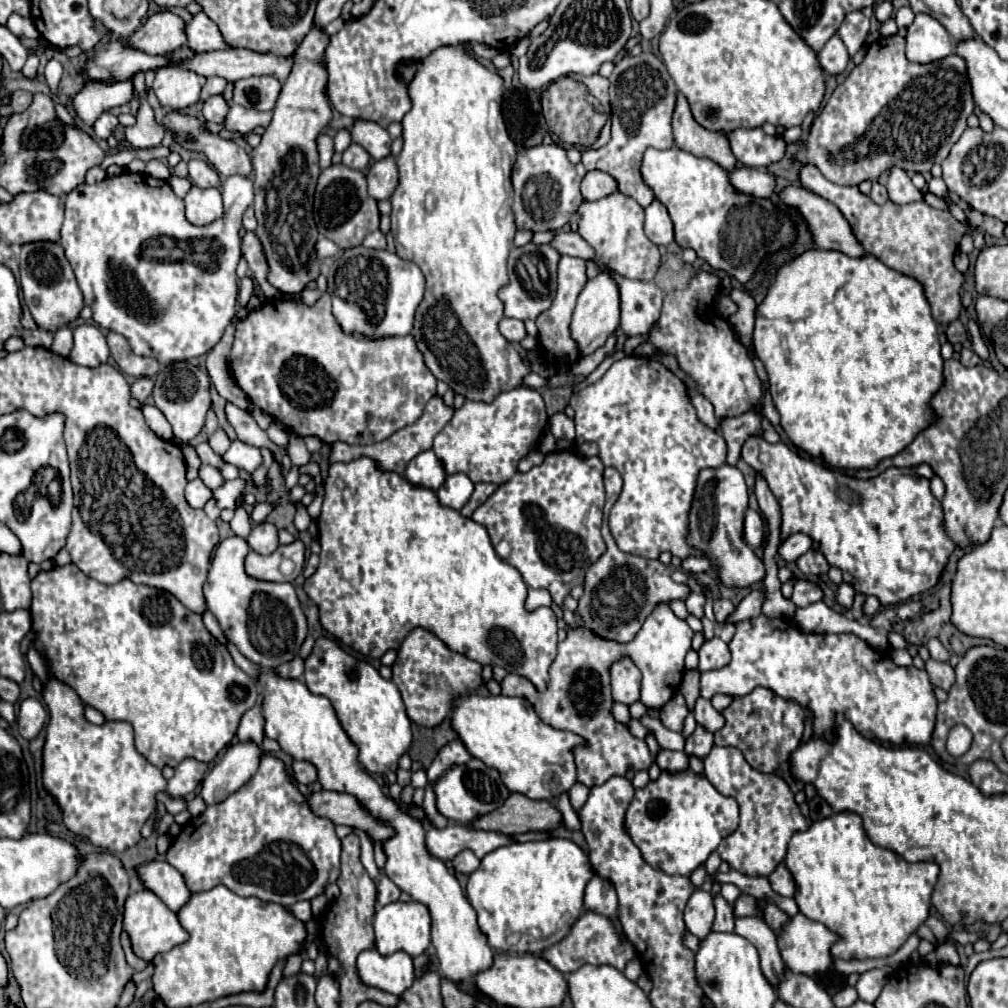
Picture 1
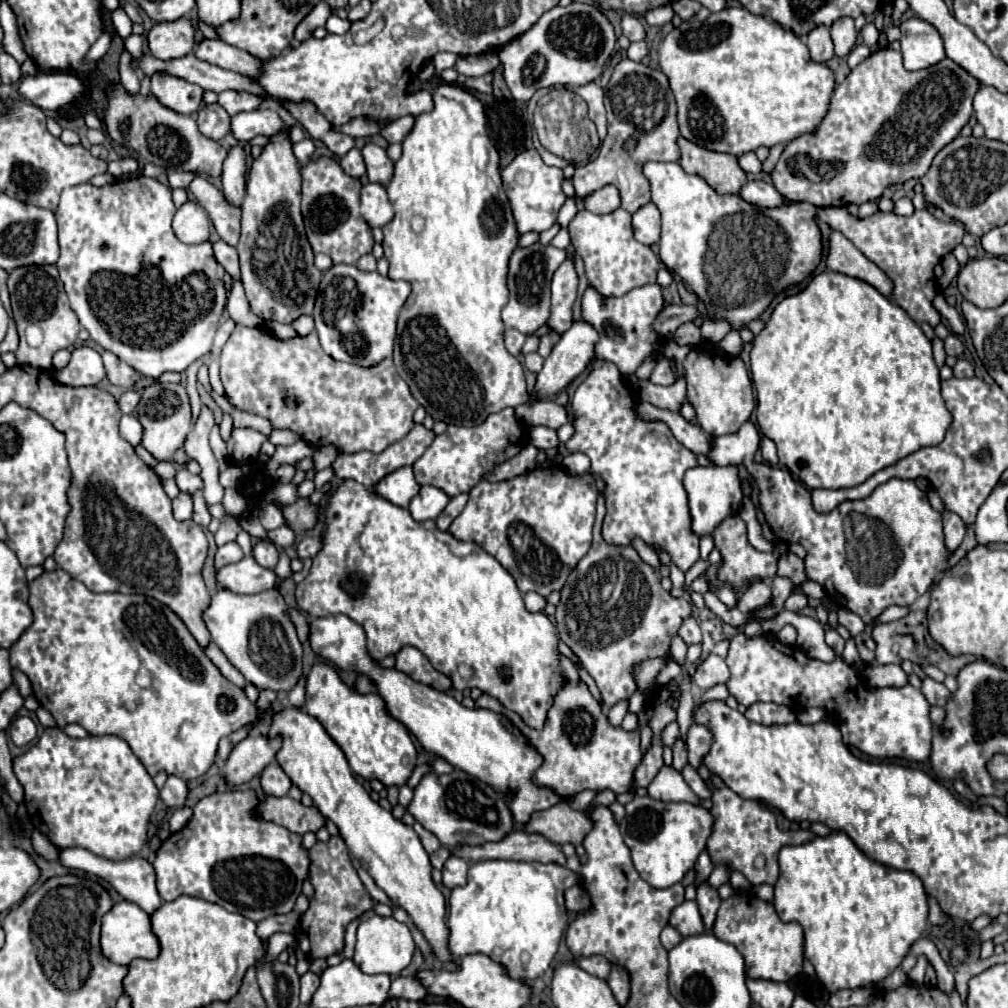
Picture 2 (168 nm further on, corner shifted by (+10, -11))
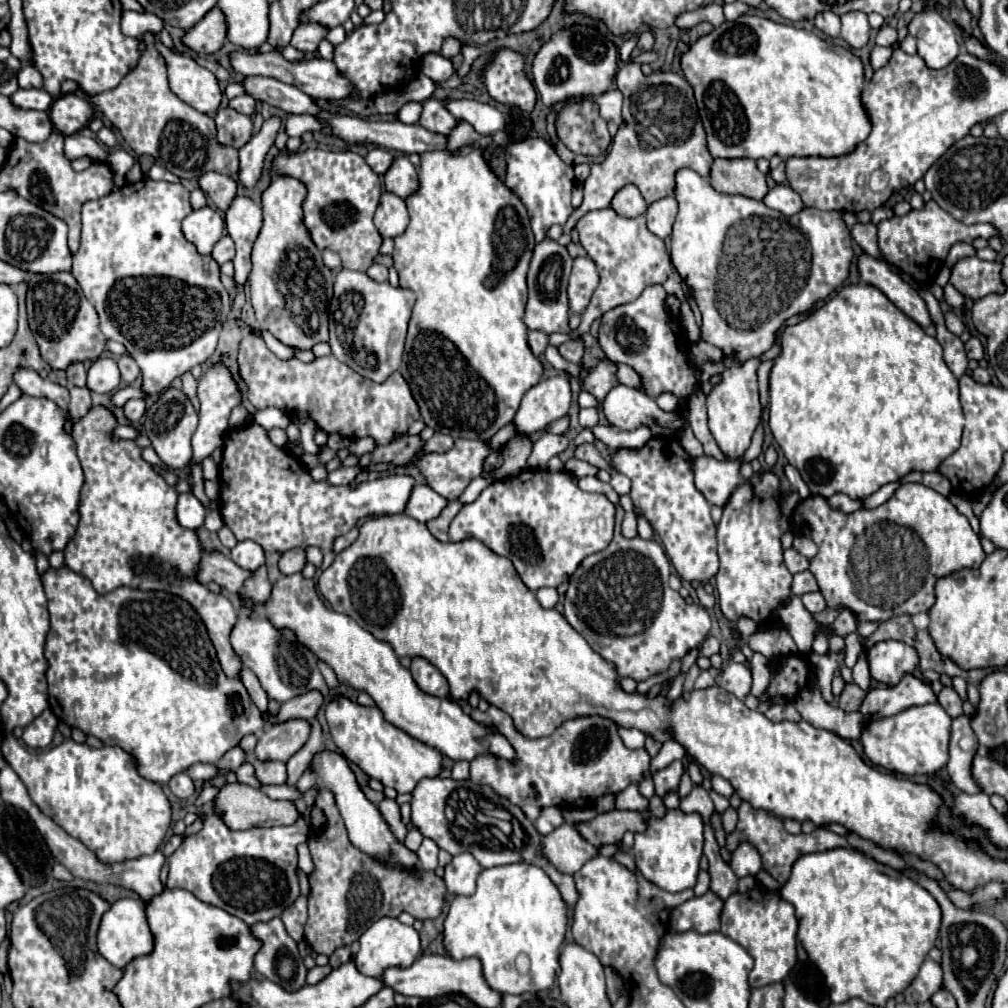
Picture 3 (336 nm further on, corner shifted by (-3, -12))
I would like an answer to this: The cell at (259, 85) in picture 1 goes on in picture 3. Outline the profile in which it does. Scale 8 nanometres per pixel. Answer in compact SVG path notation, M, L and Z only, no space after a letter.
M242 95L242 97L234 97L234 99L230 101L230 107L236 109L238 113L252 115L254 109L256 109L256 101L254 101L252 97L248 97L248 95Z

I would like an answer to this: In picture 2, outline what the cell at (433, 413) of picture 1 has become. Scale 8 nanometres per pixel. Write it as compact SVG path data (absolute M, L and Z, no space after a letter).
M415 424L405 438L389 444L383 452L373 454L373 452L361 450L361 452L355 452L355 454L339 454L339 458L333 462L333 468L335 468L335 474L339 478L351 478L351 480L355 480L355 482L359 482L367 488L373 488L389 472L393 472L397 468L403 468L403 466L411 466L413 460L417 460L425 452L425 448L433 442L433 438L435 438L435 434L431 430L427 430L423 424Z

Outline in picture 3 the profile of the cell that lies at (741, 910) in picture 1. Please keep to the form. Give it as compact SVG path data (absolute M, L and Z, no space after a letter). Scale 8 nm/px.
M750 891L746 893L746 899L740 893L728 897L722 909L720 931L726 937L732 937L754 957L754 969L750 971L750 987L764 987L770 983L778 983L798 963L798 953L796 953L798 921L794 917L794 907L782 901L774 893L768 893L760 899L750 899Z

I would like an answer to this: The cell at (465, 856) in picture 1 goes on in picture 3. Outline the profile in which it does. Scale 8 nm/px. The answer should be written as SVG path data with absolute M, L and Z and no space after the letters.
M460 853L452 859L450 865L444 869L444 883L448 893L452 895L472 895L476 889L476 879L482 867L470 853Z

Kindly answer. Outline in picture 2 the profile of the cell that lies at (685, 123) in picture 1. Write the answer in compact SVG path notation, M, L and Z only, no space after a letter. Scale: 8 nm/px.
M679 138L681 168L687 174L701 176L717 194L739 194L747 182L747 174L741 170L735 156L709 152L685 138Z

